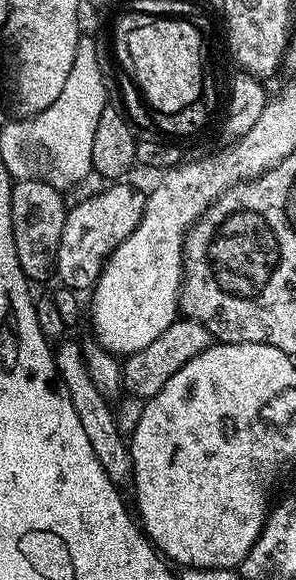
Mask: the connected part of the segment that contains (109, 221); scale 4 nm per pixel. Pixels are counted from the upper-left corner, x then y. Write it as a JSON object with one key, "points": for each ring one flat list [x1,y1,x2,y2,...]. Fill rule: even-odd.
{"points":[[117,181,109,185,106,191,85,199,68,208,65,213,63,237,59,237,57,250,56,278,60,286,70,287,78,293,88,292,101,275,109,254,121,244,124,239,135,233,135,225,145,212,146,192,132,187,128,181]]}

